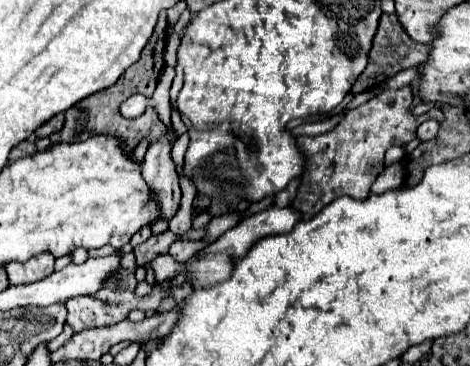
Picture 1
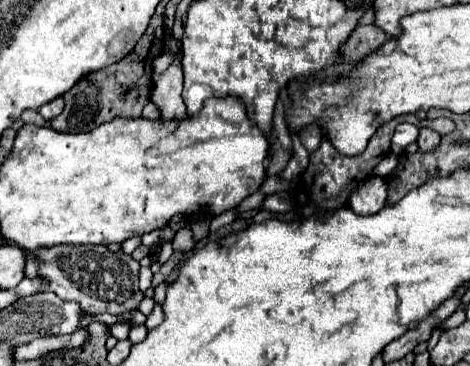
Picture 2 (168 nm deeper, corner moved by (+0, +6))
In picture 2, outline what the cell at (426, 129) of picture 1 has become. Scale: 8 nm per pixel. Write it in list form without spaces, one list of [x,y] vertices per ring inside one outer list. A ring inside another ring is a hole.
[[[420,129],[420,137],[418,137],[418,147],[420,151],[432,151],[440,145],[442,135],[432,131],[432,129]]]

